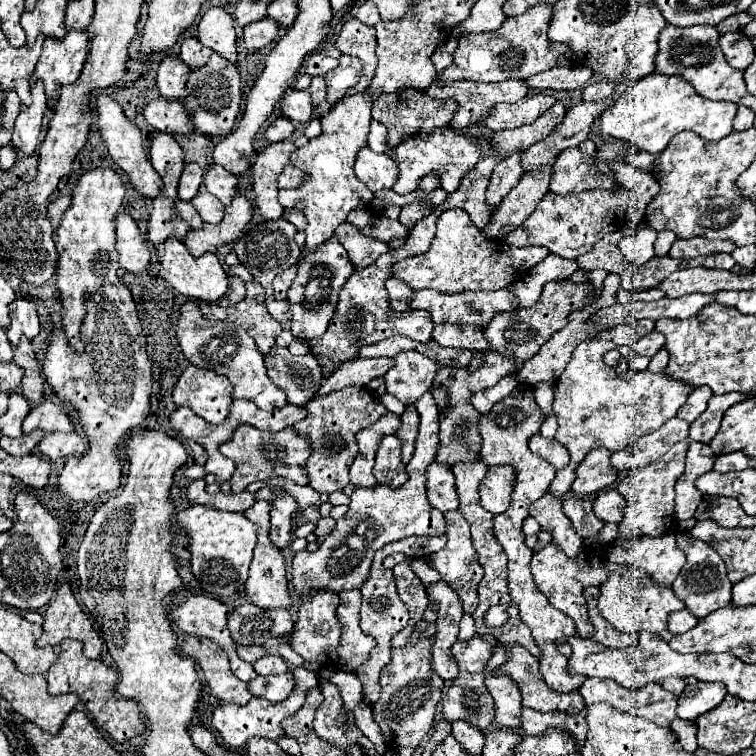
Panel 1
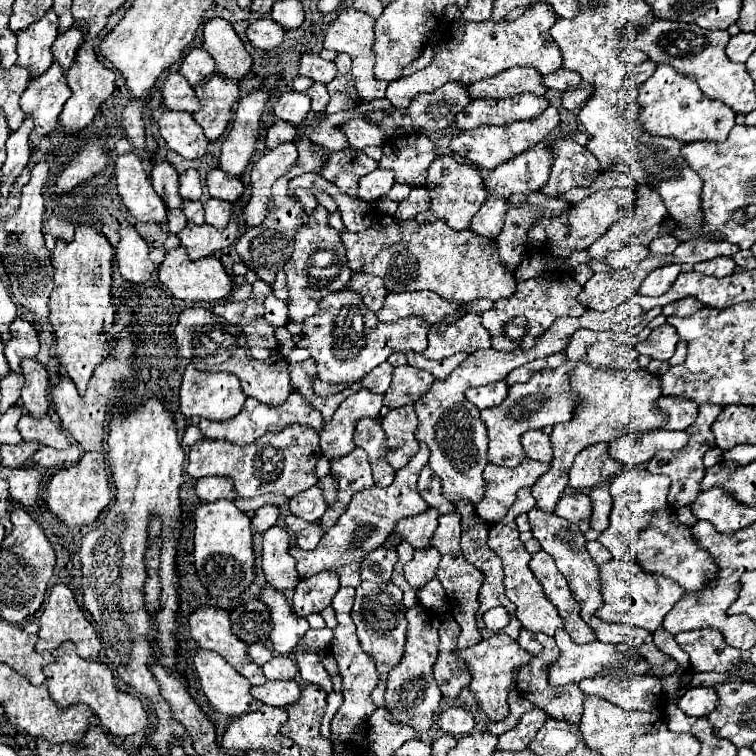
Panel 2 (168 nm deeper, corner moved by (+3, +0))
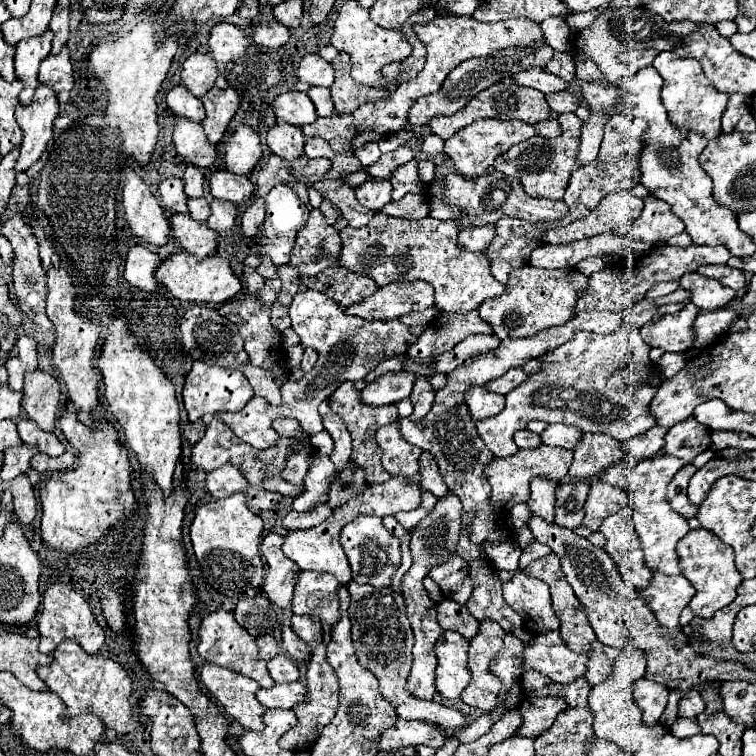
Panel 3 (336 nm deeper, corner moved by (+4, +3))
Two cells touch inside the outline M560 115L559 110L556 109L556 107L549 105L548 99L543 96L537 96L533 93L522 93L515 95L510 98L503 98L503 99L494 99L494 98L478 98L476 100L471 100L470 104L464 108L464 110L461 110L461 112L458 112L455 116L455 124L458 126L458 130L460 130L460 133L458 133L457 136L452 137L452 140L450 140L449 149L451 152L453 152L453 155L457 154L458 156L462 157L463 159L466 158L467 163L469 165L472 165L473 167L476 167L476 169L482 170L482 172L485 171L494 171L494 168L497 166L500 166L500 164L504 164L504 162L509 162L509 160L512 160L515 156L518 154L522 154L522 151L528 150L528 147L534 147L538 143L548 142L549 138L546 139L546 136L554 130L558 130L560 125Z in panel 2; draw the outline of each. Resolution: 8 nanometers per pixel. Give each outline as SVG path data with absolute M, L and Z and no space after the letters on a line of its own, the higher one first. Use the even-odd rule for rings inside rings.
M533 93L510 98L478 98L455 116L458 130L477 128L481 124L507 125L511 122L533 120L548 108L548 99Z
M549 105L540 116L533 120L516 121L507 125L481 124L477 128L471 128L460 131L457 136L450 140L449 149L453 155L457 154L463 159L466 158L467 163L476 167L476 169L485 171L494 171L494 168L509 162L522 151L528 150L528 147L534 147L538 143L548 142L546 136L554 130L558 130L560 125L559 110Z

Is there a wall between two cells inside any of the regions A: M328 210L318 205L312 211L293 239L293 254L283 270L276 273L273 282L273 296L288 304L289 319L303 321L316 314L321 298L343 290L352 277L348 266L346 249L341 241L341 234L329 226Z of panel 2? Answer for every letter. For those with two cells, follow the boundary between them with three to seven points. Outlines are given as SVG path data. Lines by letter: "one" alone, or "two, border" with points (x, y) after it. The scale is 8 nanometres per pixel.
A: two, border (283, 270), (286, 276), (288, 303)

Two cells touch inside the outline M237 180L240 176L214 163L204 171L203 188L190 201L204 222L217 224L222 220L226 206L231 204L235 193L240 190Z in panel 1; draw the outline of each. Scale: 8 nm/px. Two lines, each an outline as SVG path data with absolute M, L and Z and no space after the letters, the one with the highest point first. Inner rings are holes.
M213 163L207 171L204 171L202 185L204 191L217 197L225 206L229 206L235 193L240 190L237 180L240 180L240 176L231 174L223 166Z
M203 188L190 201L204 222L217 224L222 220L226 206L217 197L204 191Z

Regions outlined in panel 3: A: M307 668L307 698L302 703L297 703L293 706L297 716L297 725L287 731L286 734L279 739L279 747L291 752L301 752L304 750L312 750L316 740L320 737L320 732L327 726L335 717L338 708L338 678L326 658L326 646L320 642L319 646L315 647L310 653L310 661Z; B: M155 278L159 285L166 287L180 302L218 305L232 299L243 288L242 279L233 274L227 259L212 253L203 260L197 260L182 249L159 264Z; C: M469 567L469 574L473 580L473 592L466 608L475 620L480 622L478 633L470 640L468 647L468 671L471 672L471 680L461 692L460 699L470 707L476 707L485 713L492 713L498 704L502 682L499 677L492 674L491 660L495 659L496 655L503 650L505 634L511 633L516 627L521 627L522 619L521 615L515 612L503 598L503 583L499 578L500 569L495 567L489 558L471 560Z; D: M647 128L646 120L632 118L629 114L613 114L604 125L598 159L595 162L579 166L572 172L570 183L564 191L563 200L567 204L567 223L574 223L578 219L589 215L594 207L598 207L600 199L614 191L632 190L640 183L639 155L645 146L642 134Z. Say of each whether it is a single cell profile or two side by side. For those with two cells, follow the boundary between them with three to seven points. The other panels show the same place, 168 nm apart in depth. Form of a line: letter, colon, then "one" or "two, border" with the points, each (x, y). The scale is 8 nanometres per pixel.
A: one
B: one
C: two, border (480, 621), (485, 618), (491, 618), (506, 632)
D: one

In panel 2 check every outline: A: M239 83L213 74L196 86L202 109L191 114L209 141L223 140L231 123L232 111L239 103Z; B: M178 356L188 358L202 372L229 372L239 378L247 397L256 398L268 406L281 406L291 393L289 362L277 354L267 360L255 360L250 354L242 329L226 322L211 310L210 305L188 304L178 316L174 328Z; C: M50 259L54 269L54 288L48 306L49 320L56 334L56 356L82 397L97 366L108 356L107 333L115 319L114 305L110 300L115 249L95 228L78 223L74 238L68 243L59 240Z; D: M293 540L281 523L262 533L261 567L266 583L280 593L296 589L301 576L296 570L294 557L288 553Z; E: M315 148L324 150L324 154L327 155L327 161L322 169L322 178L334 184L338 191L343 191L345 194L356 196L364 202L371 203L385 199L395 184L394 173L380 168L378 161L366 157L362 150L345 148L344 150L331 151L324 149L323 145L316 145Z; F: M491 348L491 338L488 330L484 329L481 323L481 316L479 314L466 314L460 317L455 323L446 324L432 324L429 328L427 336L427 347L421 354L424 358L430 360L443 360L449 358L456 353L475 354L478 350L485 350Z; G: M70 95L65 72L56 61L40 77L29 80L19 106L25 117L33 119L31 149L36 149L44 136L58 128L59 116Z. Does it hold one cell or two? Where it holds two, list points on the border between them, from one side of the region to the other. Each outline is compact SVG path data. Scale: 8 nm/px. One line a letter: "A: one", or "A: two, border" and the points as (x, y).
A: one
B: one
C: one
D: one
E: two, border (378, 167), (366, 173), (358, 181), (356, 195)
F: one
G: one

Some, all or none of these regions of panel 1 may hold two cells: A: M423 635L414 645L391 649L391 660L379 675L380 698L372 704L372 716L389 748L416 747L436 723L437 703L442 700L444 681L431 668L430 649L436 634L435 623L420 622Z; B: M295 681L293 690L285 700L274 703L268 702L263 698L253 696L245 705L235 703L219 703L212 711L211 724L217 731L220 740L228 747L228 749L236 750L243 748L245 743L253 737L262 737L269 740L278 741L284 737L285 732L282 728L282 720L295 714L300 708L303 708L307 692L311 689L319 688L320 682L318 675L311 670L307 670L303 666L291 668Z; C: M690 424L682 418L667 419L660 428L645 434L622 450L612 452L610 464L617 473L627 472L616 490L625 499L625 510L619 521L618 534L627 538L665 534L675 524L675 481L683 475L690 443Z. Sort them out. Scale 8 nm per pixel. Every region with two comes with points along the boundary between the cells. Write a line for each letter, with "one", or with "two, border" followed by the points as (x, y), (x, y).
A: one
B: one
C: two, border (688, 437), (677, 441), (653, 461), (627, 472)

